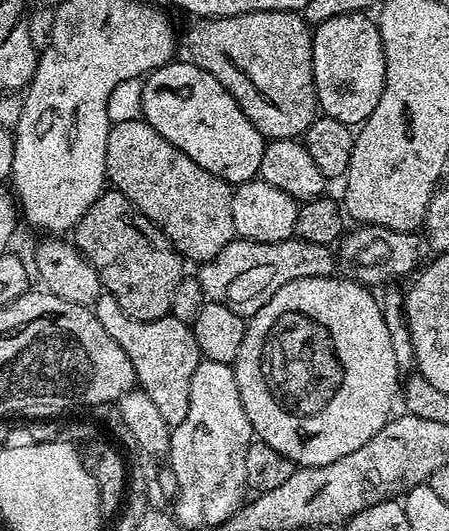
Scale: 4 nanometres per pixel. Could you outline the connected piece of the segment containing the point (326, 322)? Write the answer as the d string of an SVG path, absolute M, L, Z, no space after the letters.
M314 276L302 280L290 280L258 308L253 318L247 319L242 340L242 352L238 352L234 363L236 379L238 380L238 392L242 396L242 408L246 408L246 416L252 425L252 433L259 441L270 444L270 448L282 452L290 461L301 466L321 466L322 464L334 464L334 460L342 460L342 456L350 456L354 448L362 448L374 432L381 430L393 417L392 405L398 402L398 383L401 376L395 363L394 349L390 342L389 329L383 320L383 312L377 295L363 282L357 282L351 276Z

